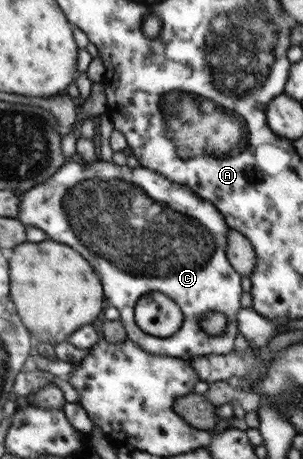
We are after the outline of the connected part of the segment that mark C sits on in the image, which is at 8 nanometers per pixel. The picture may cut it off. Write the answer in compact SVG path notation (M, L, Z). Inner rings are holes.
M73 158L71 161L65 162L61 168L58 169L49 179L45 181L43 185L37 185L32 189L27 190L21 194L22 200L20 203L20 212L17 219L23 223L24 226L33 225L33 227L40 227L46 234L49 240L57 241L65 245L71 246L75 251L78 251L95 270L95 273L99 276L103 291L104 298L109 301L109 305L115 307L120 313L121 323L125 326L126 337L131 341L134 341L141 349L144 349L147 353L153 355L165 355L169 357L179 357L184 360L195 359L196 357L220 355L231 353L233 349L233 341L239 333L237 314L241 309L241 277L233 269L230 261L226 256L226 247L228 244L228 233L230 227L227 225L223 214L209 201L201 199L196 193L193 193L187 186L173 183L166 179L164 175L151 171L141 165L139 167L131 167L128 164L118 165L113 161L103 161L98 159L95 163L83 163L78 158ZM151 291L160 291L170 297L181 308L184 320L182 326L177 333L174 333L171 337L153 337L153 335L146 334L134 320L134 309L136 302L141 299L141 296ZM206 311L218 311L224 313L228 318L228 324L225 332L218 336L211 336L201 329L198 319Z

